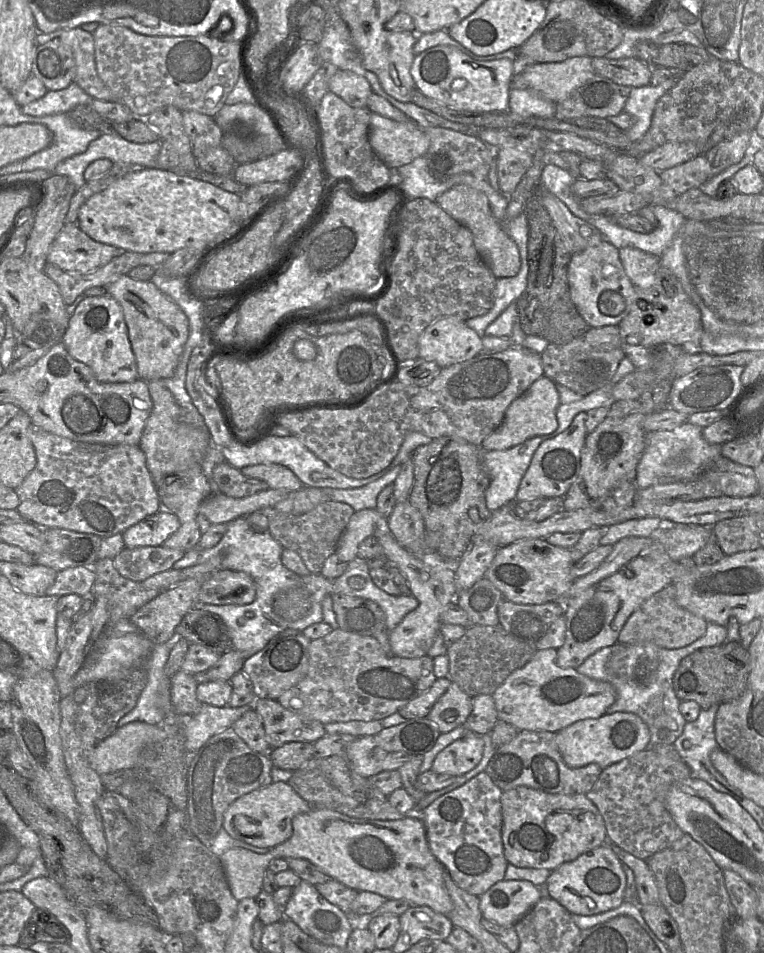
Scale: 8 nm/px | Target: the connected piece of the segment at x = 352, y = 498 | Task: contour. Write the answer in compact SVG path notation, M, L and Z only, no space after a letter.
M401 465L395 466L380 479L359 488L333 489L322 488L329 500L343 502L350 505L354 511L363 509L375 509L378 495L389 484L393 484L401 472Z

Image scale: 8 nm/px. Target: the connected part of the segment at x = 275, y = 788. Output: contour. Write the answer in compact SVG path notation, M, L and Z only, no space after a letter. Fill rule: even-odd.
M287 782L270 783L236 799L223 814L222 829L233 839L252 846L271 849L288 840L292 835L292 819L311 810Z

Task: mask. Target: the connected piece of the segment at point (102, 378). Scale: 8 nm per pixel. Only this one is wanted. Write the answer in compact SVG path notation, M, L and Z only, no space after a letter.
M109 294L85 297L70 315L62 337L68 353L91 368L100 382L122 383L139 378L122 308Z

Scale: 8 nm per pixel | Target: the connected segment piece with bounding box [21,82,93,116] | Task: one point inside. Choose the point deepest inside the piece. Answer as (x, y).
(61, 101)

